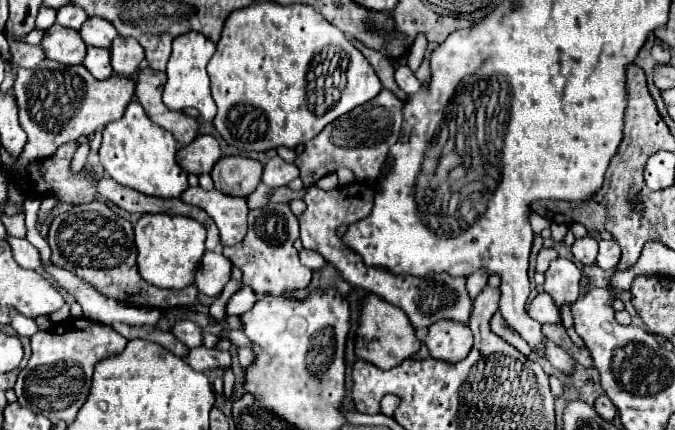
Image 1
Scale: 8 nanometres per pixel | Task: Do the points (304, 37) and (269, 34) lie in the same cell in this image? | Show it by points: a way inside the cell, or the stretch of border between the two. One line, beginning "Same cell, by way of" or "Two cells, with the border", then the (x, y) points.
Same cell, by way of (286, 31)

